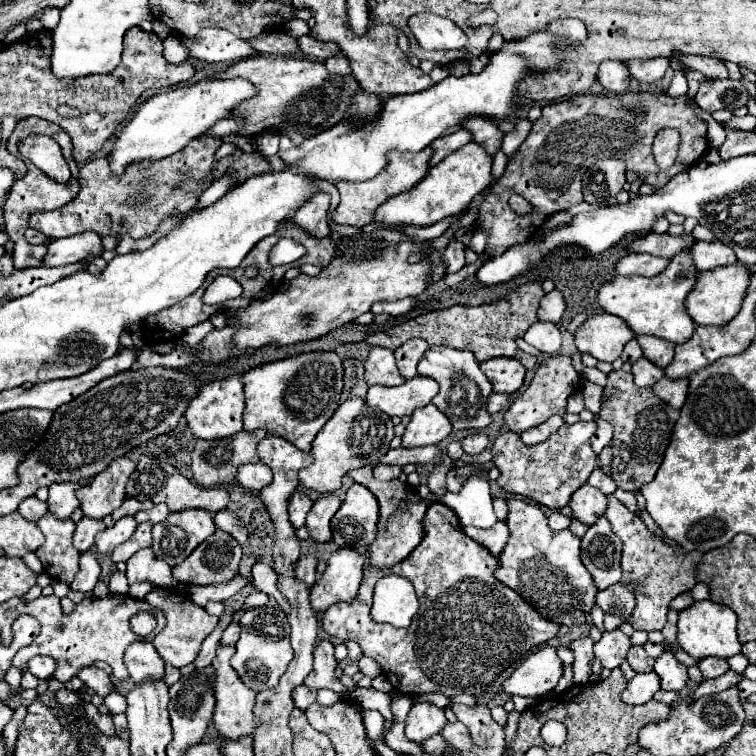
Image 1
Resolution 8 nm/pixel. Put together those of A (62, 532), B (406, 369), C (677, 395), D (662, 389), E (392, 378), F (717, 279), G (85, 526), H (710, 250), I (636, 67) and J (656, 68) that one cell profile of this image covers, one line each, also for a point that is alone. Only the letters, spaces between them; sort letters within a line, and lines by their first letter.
A
B
C D
E
F
G
H
I J

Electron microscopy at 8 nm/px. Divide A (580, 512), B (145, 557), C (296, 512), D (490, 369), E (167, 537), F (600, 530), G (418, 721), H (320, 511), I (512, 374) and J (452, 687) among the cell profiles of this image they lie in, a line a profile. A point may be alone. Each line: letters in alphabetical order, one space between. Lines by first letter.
A
B
C
D I
E
F
G
H
J

